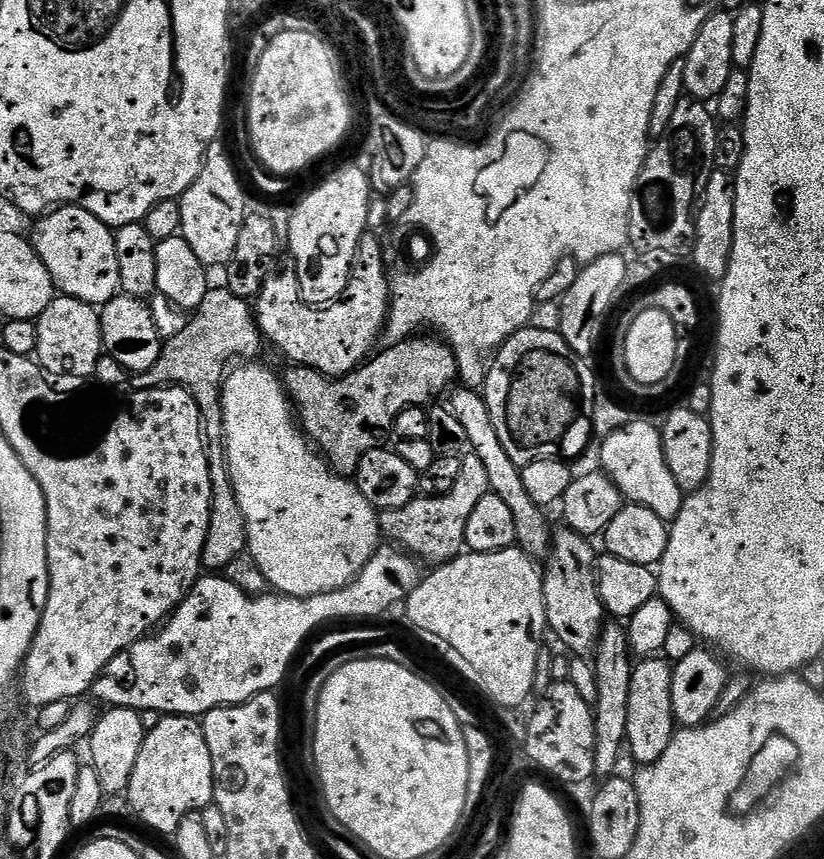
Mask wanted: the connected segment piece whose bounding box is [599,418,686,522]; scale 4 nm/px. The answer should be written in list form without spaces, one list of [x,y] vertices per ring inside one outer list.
[[[633,418],[626,426],[614,430],[614,434],[603,437],[601,444],[604,445],[600,448],[601,465],[599,464],[599,467],[604,475],[609,476],[615,482],[625,501],[646,506],[650,510],[654,510],[654,514],[658,514],[658,518],[669,522],[678,518],[686,494],[680,489],[678,482],[674,482],[674,474],[670,474],[670,466],[666,466],[666,454],[662,450],[662,438],[657,425],[652,425],[648,420]]]

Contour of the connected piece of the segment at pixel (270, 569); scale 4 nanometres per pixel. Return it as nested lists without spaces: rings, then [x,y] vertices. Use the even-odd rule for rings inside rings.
[[[244,362],[241,368],[233,367],[223,377],[220,389],[224,459],[248,535],[246,552],[258,562],[258,570],[262,570],[279,595],[310,598],[326,594],[352,581],[381,547],[378,512],[362,498],[362,490],[358,490],[356,483],[333,472],[328,461],[310,443],[294,415],[294,405],[283,379],[266,365],[256,363],[260,362]]]

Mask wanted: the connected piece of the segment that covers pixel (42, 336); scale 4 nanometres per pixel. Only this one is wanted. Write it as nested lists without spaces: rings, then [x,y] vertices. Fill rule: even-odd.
[[[63,294],[57,295],[36,320],[36,329],[38,346],[35,359],[48,376],[73,376],[83,381],[95,377],[96,367],[104,352],[102,322],[97,305]]]

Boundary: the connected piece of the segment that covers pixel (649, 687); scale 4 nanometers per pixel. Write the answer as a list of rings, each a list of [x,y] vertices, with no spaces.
[[[644,658],[633,667],[630,682],[630,710],[626,710],[627,751],[637,760],[637,765],[653,764],[666,754],[678,725],[672,713],[672,670],[673,665],[664,658]]]

